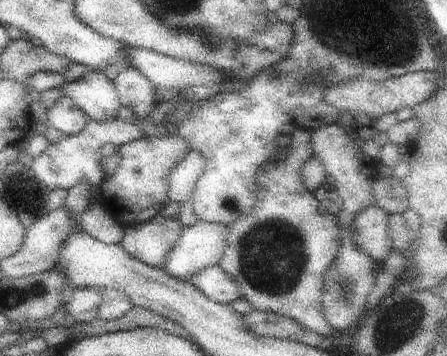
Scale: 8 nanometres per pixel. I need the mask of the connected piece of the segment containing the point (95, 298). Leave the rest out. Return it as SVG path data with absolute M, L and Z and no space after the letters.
M75 288L71 292L67 306L67 314L75 320L75 324L89 324L93 318L99 318L99 306L103 300L103 290L95 288Z

